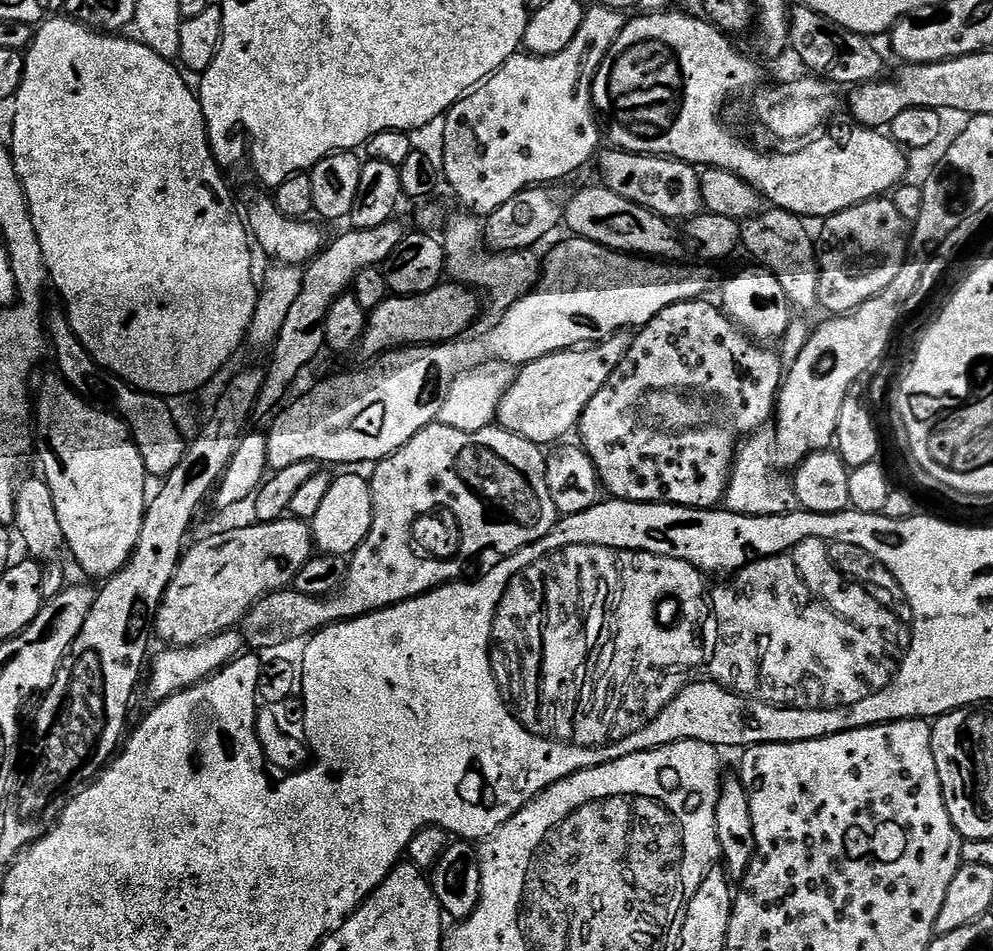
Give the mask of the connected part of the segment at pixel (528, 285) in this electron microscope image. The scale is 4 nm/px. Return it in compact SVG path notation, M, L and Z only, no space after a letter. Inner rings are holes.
M468 218L472 220L456 220L448 228L448 233L442 236L444 246L444 254L446 257L446 272L453 281L459 282L465 286L471 286L473 289L481 290L485 288L488 291L490 299L496 303L497 313L503 314L514 302L518 302L531 292L536 284L540 281L542 271L541 257L536 257L537 254L532 250L523 252L493 252L486 247L484 239L484 230L481 221L476 218Z

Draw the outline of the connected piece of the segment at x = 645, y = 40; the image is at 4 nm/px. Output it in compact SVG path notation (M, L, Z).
M652 10L644 14L648 16L636 16L633 20L631 17L606 54L592 84L592 107L607 139L609 136L619 151L641 152L644 156L671 156L693 166L721 168L754 186L771 207L792 212L801 218L837 216L842 210L891 193L907 177L904 176L908 172L905 149L891 135L855 122L838 125L836 132L808 142L813 144L805 143L800 146L805 148L797 152L759 152L751 148L742 137L735 136L724 125L720 115L728 100L743 92L751 93L761 83L759 66L750 57L736 52L735 46L728 41L731 39L707 19L668 11Z

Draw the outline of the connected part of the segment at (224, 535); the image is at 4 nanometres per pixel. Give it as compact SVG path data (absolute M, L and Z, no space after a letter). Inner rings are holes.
M295 518L251 523L245 528L216 532L213 536L198 541L192 549L189 547L180 557L176 572L164 592L160 610L154 617L155 635L160 635L165 640L165 645L185 648L209 640L220 632L235 629L262 597L271 592L283 592L295 585L302 566L306 566L306 562L314 555L311 523Z

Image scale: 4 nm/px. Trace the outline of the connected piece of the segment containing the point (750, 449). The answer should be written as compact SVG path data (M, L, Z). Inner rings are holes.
M771 431L752 433L739 445L735 460L732 461L732 476L723 503L727 511L743 516L786 516L797 507L793 485L783 480L776 468L776 437Z

